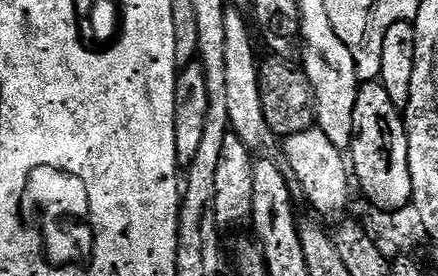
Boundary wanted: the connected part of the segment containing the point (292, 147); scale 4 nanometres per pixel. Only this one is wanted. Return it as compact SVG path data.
M317 128L287 134L283 142L286 142L282 146L286 153L285 165L297 189L302 189L307 200L314 205L315 212L319 214L317 217L341 219L350 202L350 186L352 190L352 174L348 169L347 155L338 150L336 144L332 144L332 140L328 140L328 136L324 136L324 132Z

